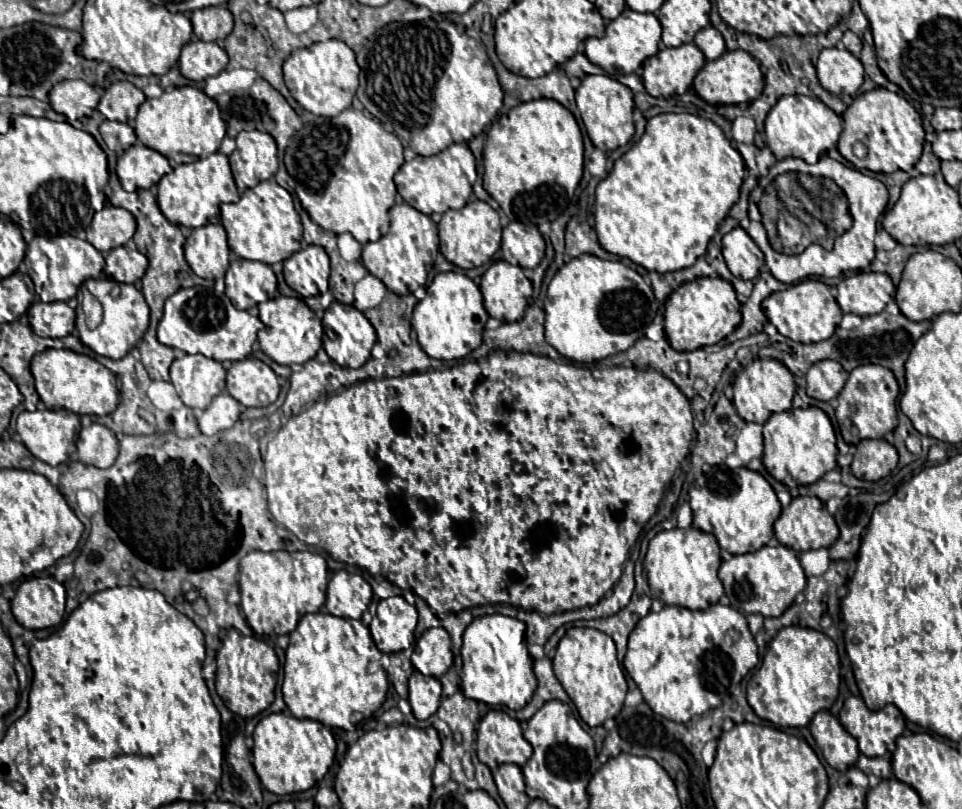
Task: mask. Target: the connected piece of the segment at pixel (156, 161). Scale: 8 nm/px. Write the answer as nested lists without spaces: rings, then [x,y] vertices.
[[[134,144],[128,152],[132,154],[132,158],[136,162],[136,184],[138,184],[138,188],[150,188],[164,174],[172,172],[168,158],[156,150],[148,148],[148,146]]]

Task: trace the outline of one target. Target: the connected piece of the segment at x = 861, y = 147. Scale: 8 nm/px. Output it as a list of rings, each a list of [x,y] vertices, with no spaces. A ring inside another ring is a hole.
[[[886,88],[864,92],[852,100],[842,118],[844,130],[838,140],[838,152],[858,170],[886,174],[897,170],[908,172],[918,162],[924,146],[922,116],[904,96]]]

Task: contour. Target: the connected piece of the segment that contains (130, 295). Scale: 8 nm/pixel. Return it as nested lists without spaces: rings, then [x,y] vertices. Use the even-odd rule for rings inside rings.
[[[100,278],[100,280],[86,280],[84,288],[88,288],[88,292],[102,304],[104,308],[104,318],[102,324],[94,330],[90,330],[84,322],[84,312],[78,308],[78,320],[76,320],[76,328],[80,332],[80,340],[92,348],[96,354],[100,356],[108,356],[108,358],[122,358],[128,354],[128,350],[132,350],[136,346],[136,342],[144,336],[144,332],[148,330],[148,322],[150,322],[150,308],[142,296],[142,292],[138,292],[132,284],[122,284],[110,278]]]

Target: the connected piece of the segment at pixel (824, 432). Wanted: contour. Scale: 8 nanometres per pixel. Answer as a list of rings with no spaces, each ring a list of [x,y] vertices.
[[[820,408],[806,410],[786,410],[780,414],[772,414],[764,424],[764,456],[762,462],[772,478],[786,484],[790,488],[790,480],[798,486],[808,486],[820,480],[826,472],[836,468],[836,432]]]

